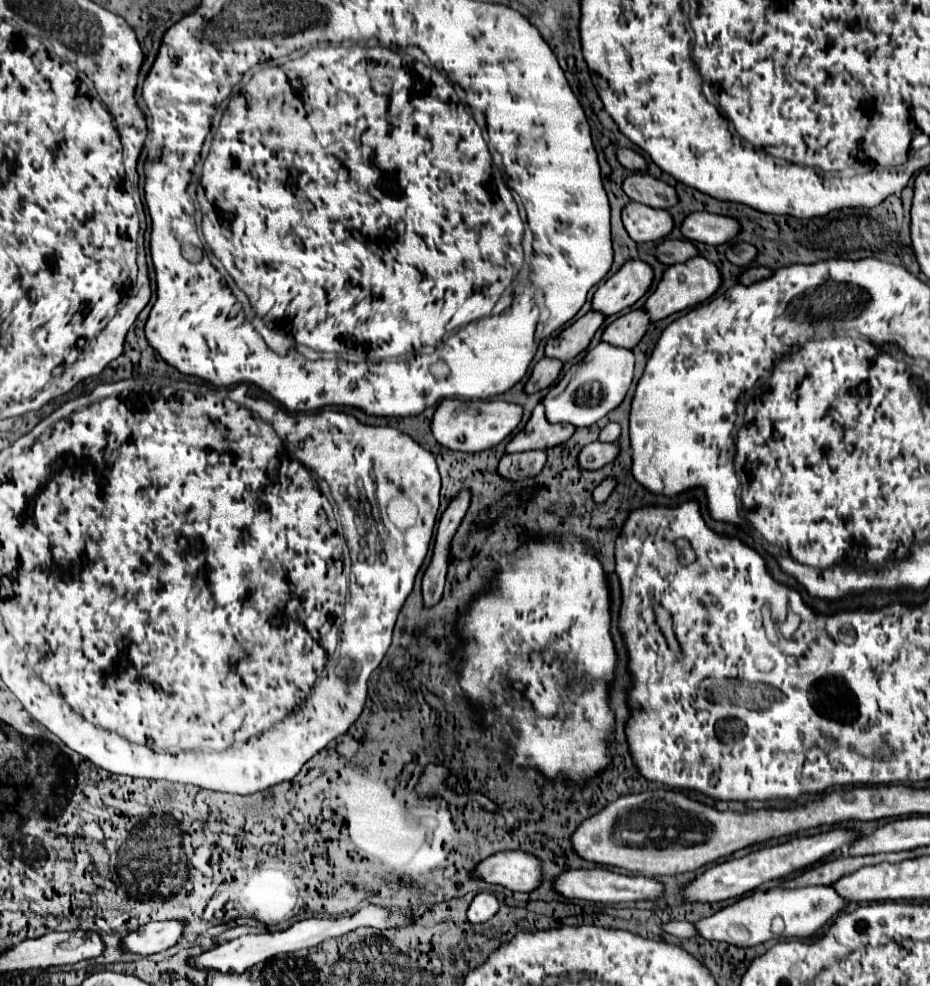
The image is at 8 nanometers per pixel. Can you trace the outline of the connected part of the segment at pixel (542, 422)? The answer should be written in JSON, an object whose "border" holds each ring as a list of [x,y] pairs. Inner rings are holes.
{"border":[[[537,405],[527,425],[505,445],[505,453],[521,453],[531,449],[549,449],[565,443],[573,435],[575,427],[567,423],[551,425],[543,415],[543,405]]]}

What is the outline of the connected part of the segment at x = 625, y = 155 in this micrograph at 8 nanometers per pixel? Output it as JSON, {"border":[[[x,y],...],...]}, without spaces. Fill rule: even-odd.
{"border":[[[617,149],[615,155],[617,155],[617,161],[629,171],[643,171],[645,169],[645,159],[639,153],[635,153],[633,149]]]}

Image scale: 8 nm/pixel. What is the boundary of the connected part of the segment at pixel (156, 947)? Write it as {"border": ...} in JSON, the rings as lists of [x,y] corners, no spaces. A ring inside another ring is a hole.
{"border":[[[151,921],[139,929],[127,933],[121,939],[121,949],[125,953],[153,955],[165,951],[177,943],[183,931],[183,921]]]}

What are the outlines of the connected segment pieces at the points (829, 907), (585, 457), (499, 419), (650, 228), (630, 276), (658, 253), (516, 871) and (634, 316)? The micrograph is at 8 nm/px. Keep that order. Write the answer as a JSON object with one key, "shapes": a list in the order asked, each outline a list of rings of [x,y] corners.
{"shapes":[[[[829,885],[817,887],[801,887],[801,889],[773,889],[765,893],[753,893],[737,903],[713,913],[695,923],[695,931],[699,937],[707,941],[725,941],[737,947],[751,947],[765,943],[767,939],[781,937],[811,937],[817,933],[837,911],[841,911],[847,903],[833,891]]],[[[593,441],[581,449],[577,461],[579,461],[581,469],[595,471],[595,469],[601,469],[603,465],[611,463],[617,457],[617,453],[619,453],[619,447],[615,443]]],[[[443,399],[435,415],[431,419],[431,431],[437,443],[451,451],[463,451],[463,453],[477,453],[491,449],[499,441],[511,435],[511,431],[519,425],[523,409],[515,403],[507,401],[461,401],[461,399]]],[[[635,201],[623,207],[621,219],[629,237],[637,243],[659,241],[673,229],[673,219],[665,209],[651,209]]],[[[643,261],[625,263],[613,277],[609,277],[593,295],[591,311],[605,317],[631,307],[641,299],[653,281],[653,269]]],[[[663,241],[655,247],[655,259],[663,265],[675,265],[683,263],[687,257],[695,257],[697,249],[691,241]]],[[[503,851],[477,863],[471,877],[491,885],[501,885],[509,891],[529,893],[541,881],[541,863],[535,855],[523,851]]],[[[629,311],[627,315],[617,317],[611,325],[605,327],[601,341],[613,345],[613,347],[623,347],[623,349],[633,349],[641,337],[645,335],[649,325],[647,311]]]]}

